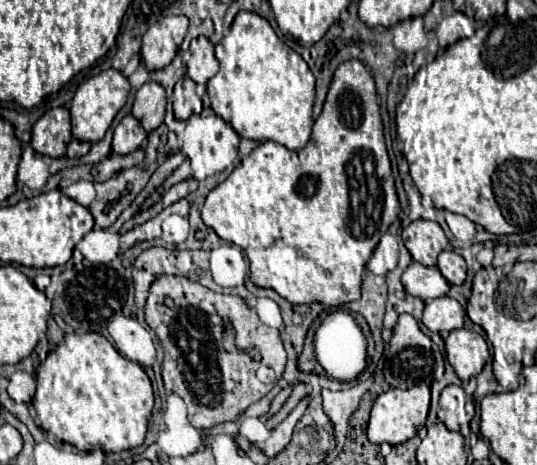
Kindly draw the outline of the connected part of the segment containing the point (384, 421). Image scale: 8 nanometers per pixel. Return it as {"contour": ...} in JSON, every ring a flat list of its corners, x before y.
{"contour":[[419,383,411,389,389,389,385,393,381,393,371,409,371,419,369,419,369,427,367,427,367,435,371,443,389,443,389,445,399,445,409,441,411,437,415,437,427,419,427,411,429,411,429,401,431,401,431,393,429,393,429,385]]}

